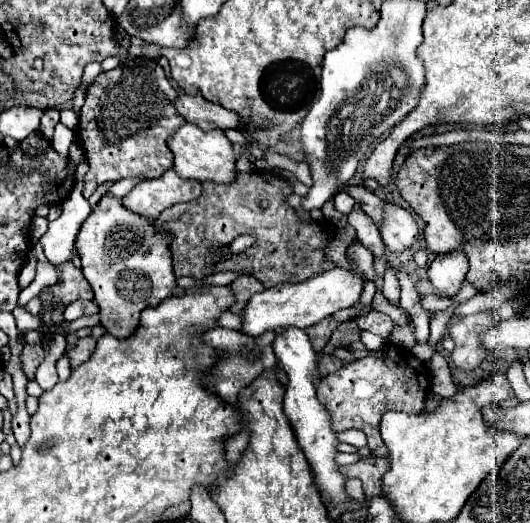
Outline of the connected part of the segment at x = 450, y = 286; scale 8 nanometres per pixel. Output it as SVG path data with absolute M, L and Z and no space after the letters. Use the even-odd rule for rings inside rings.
M462 252L436 256L428 268L428 278L436 290L438 298L452 298L462 288L468 272L468 260Z

